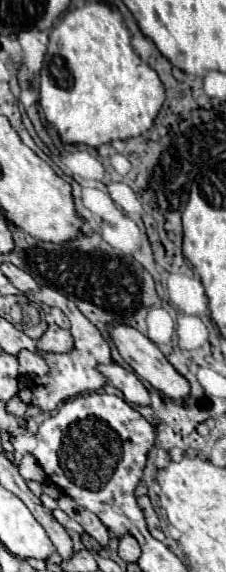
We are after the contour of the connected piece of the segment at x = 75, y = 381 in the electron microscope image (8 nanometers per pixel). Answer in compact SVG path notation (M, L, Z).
M42 287L40 299L42 299L42 303L46 303L50 307L58 307L60 311L66 313L66 317L72 323L70 333L74 337L74 349L68 351L68 353L60 353L60 355L44 353L42 357L50 367L50 375L46 375L46 377L28 375L26 377L26 387L20 391L20 395L22 395L22 401L28 403L28 405L40 405L42 411L54 411L60 403L64 403L66 399L70 399L74 395L80 395L84 391L102 389L106 385L106 377L98 371L98 365L104 363L104 361L112 361L112 353L110 353L108 341L102 337L98 327L78 311L76 303L72 303L62 293L58 293L50 287Z

